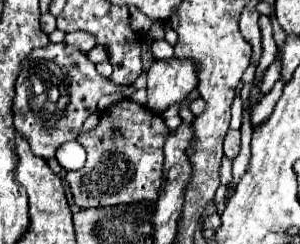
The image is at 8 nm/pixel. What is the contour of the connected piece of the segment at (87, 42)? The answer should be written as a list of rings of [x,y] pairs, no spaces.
[[[79,30],[79,32],[67,34],[65,42],[79,46],[79,50],[85,50],[85,54],[87,54],[87,52],[95,46],[95,36],[93,36],[93,34],[87,34],[87,32],[83,32],[83,30]]]

